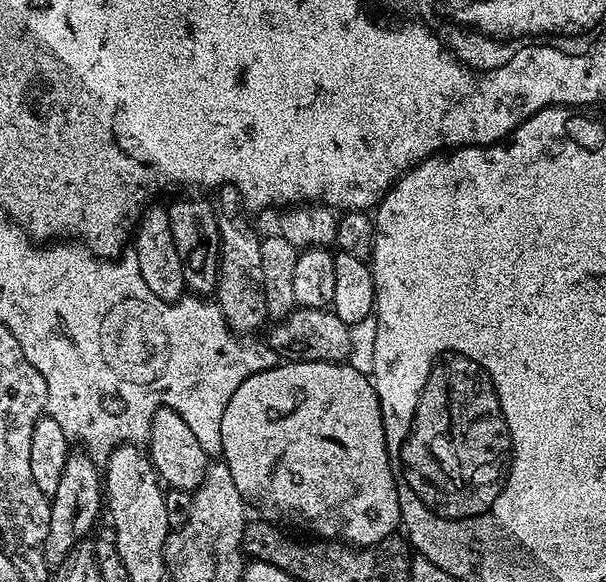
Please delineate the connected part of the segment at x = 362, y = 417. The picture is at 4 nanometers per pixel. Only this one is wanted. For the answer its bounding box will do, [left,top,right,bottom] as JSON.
[220,362,402,548]

